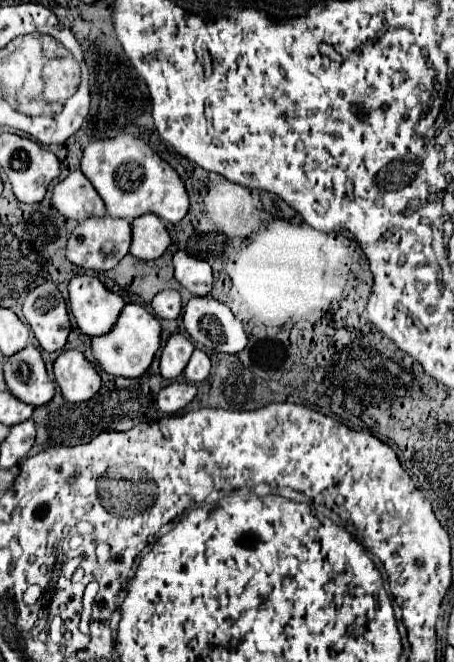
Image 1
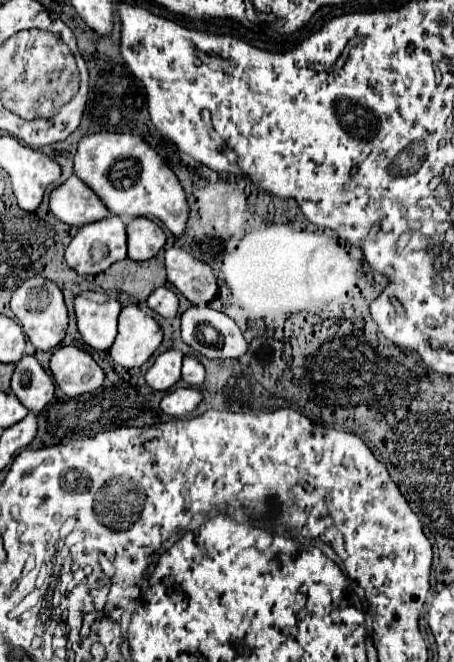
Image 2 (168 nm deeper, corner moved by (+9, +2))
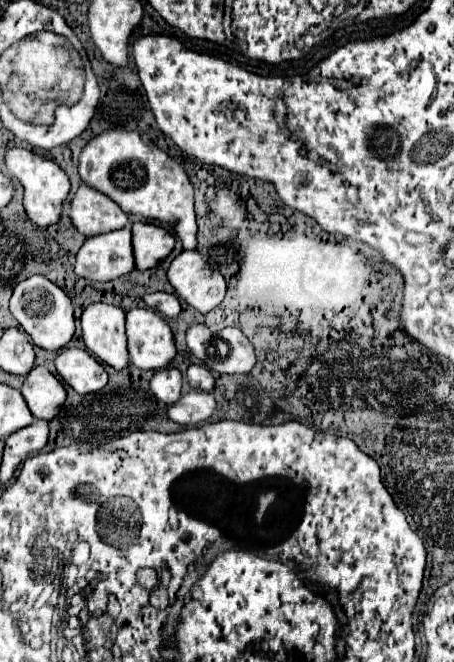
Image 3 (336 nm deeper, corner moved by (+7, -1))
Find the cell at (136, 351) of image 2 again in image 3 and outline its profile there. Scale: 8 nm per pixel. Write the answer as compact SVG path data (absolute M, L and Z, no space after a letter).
M130 310L126 314L126 334L130 362L142 370L166 368L176 356L172 330L154 310Z

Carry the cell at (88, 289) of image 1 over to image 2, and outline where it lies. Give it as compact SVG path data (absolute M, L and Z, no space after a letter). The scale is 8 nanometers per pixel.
M82 291L74 297L74 313L82 339L98 351L108 351L116 337L120 303L104 293Z

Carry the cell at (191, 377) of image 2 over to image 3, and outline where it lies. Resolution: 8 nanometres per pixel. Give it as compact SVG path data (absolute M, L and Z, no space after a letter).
M192 364L186 372L188 376L188 382L192 388L196 390L204 390L204 392L210 392L214 388L214 376L210 374L208 368L200 366L200 364Z

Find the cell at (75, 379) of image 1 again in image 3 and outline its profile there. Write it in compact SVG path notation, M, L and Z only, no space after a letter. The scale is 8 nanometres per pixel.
M68 348L56 356L56 370L78 394L102 390L108 382L106 370L86 350Z

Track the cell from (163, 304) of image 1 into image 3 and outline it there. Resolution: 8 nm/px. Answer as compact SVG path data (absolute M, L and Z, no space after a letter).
M154 292L154 294L146 294L142 300L146 302L146 306L150 306L154 312L160 312L166 318L176 318L180 314L180 300L176 294Z

